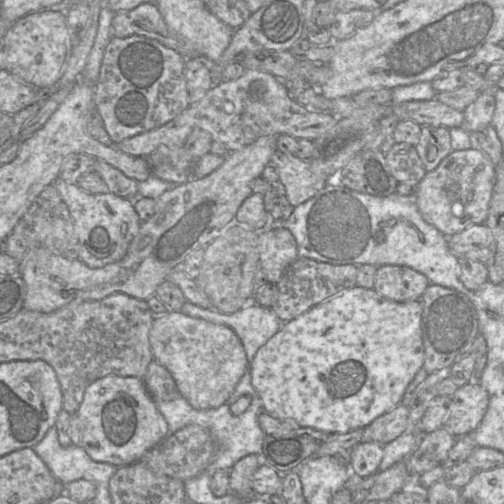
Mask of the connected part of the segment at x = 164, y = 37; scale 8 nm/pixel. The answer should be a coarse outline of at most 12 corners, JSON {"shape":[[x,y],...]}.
{"shape":[[156,3],[114,14],[112,37],[157,40],[186,59],[192,43],[168,27]]}

